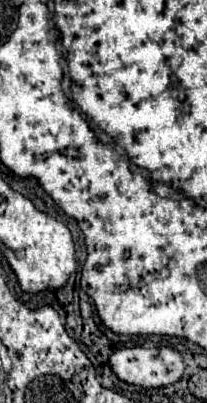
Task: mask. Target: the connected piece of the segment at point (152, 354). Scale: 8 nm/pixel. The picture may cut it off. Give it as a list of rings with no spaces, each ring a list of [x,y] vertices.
[[[125,347],[109,357],[109,365],[121,381],[139,387],[167,387],[183,375],[183,359],[169,347]]]

